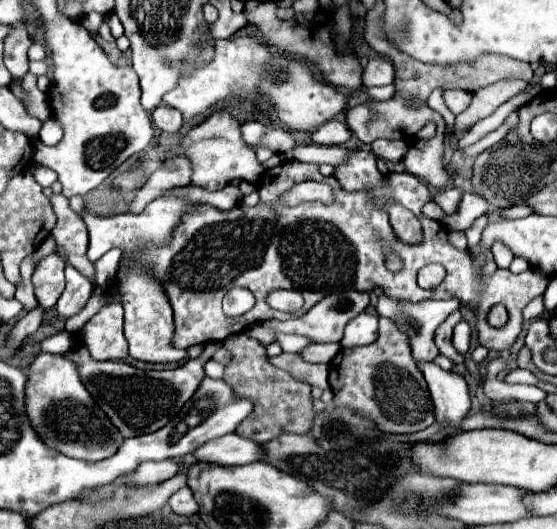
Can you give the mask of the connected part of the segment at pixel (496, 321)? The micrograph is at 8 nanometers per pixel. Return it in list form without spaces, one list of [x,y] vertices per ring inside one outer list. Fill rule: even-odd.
[[[496,304],[490,308],[490,312],[488,312],[488,324],[490,326],[502,328],[506,324],[506,320],[508,320],[508,312],[502,304]]]

